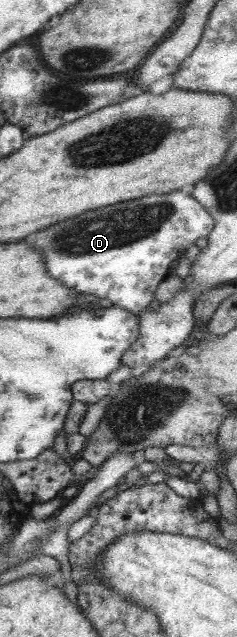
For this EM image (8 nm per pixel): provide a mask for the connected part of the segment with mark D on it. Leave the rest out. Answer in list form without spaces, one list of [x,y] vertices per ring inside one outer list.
[[[180,190],[138,197],[133,201],[123,201],[95,209],[67,221],[59,221],[47,229],[41,229],[25,239],[25,245],[39,251],[49,277],[57,279],[63,287],[72,291],[94,296],[102,303],[123,308],[132,314],[147,310],[154,297],[155,289],[167,277],[171,261],[180,257],[185,249],[199,237],[208,237],[213,228],[213,219],[195,198]]]

